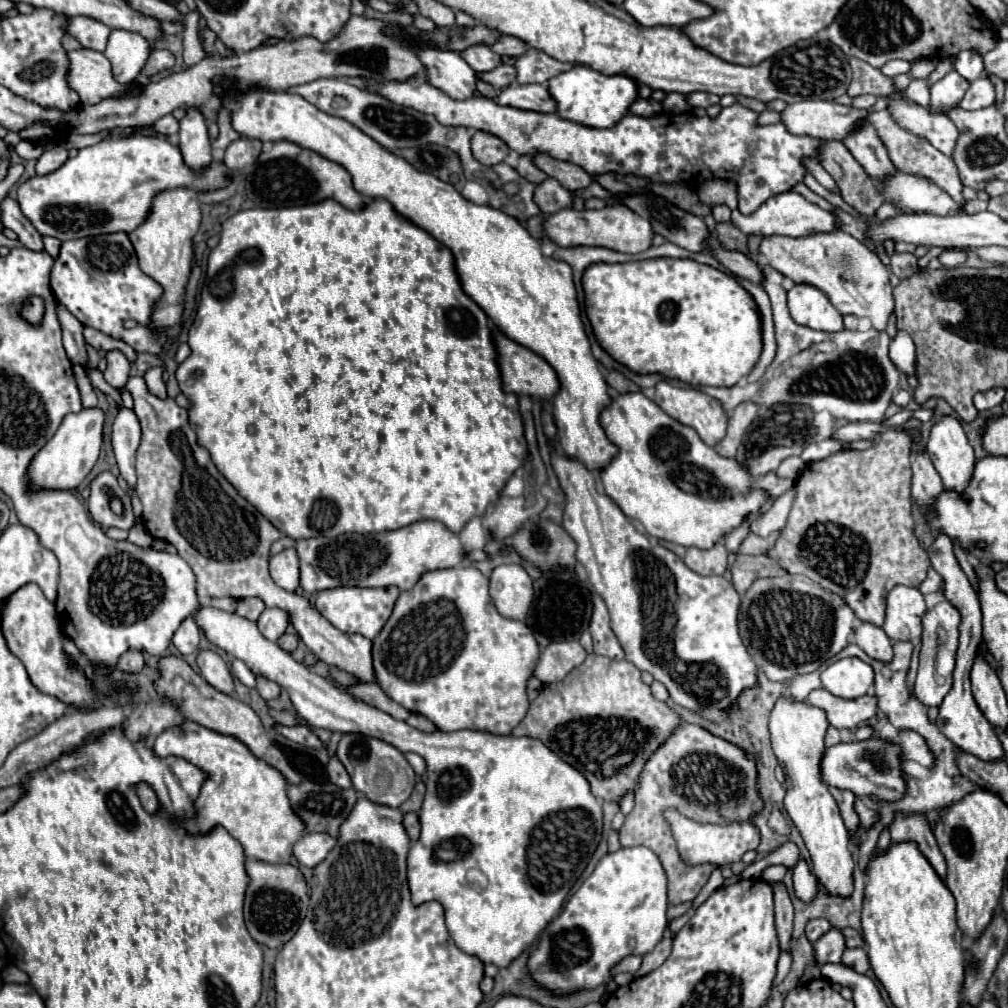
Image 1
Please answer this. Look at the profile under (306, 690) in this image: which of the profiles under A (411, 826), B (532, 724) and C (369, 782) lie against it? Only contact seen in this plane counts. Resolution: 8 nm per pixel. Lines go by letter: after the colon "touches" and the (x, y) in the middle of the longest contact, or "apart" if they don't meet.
A: touches (419, 828)
B: touches (562, 760)
C: touches (376, 738)

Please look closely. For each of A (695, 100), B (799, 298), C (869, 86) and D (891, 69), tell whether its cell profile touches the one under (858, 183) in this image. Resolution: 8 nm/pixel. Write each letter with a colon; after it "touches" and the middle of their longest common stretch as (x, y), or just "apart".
A: apart
B: apart
C: apart
D: apart

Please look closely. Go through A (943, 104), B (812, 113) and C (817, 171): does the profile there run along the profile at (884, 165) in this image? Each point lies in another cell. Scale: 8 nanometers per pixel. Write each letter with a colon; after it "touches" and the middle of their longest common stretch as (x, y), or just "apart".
A: apart
B: touches (854, 131)
C: apart

